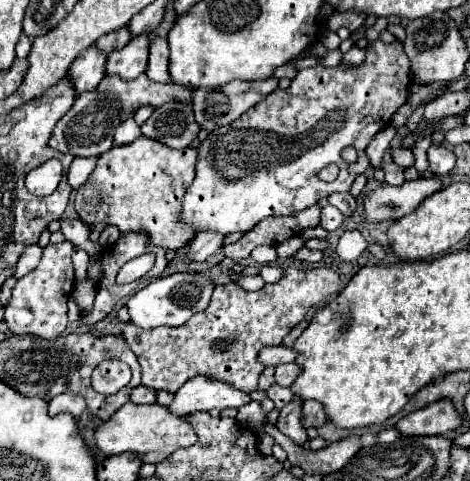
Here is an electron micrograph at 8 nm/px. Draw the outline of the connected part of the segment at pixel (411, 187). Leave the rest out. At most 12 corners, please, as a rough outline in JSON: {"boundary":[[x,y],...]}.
{"boundary":[[423,175],[363,199],[367,221],[397,221],[439,191]]}

